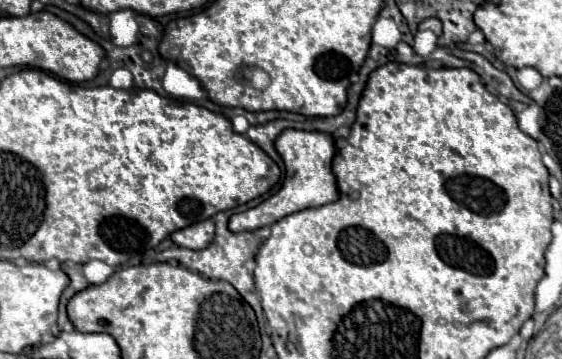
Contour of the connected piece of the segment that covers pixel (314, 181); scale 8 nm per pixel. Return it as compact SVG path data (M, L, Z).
M285 129L277 141L275 147L279 155L283 157L287 175L283 181L283 187L265 199L261 205L247 209L243 213L235 213L229 219L229 229L235 233L241 231L255 231L265 225L273 225L275 221L283 219L285 215L297 213L301 209L309 207L321 207L325 203L333 203L339 199L339 189L337 189L337 179L333 175L333 157L337 153L335 137L331 133L319 133L319 131L299 131L299 129Z

